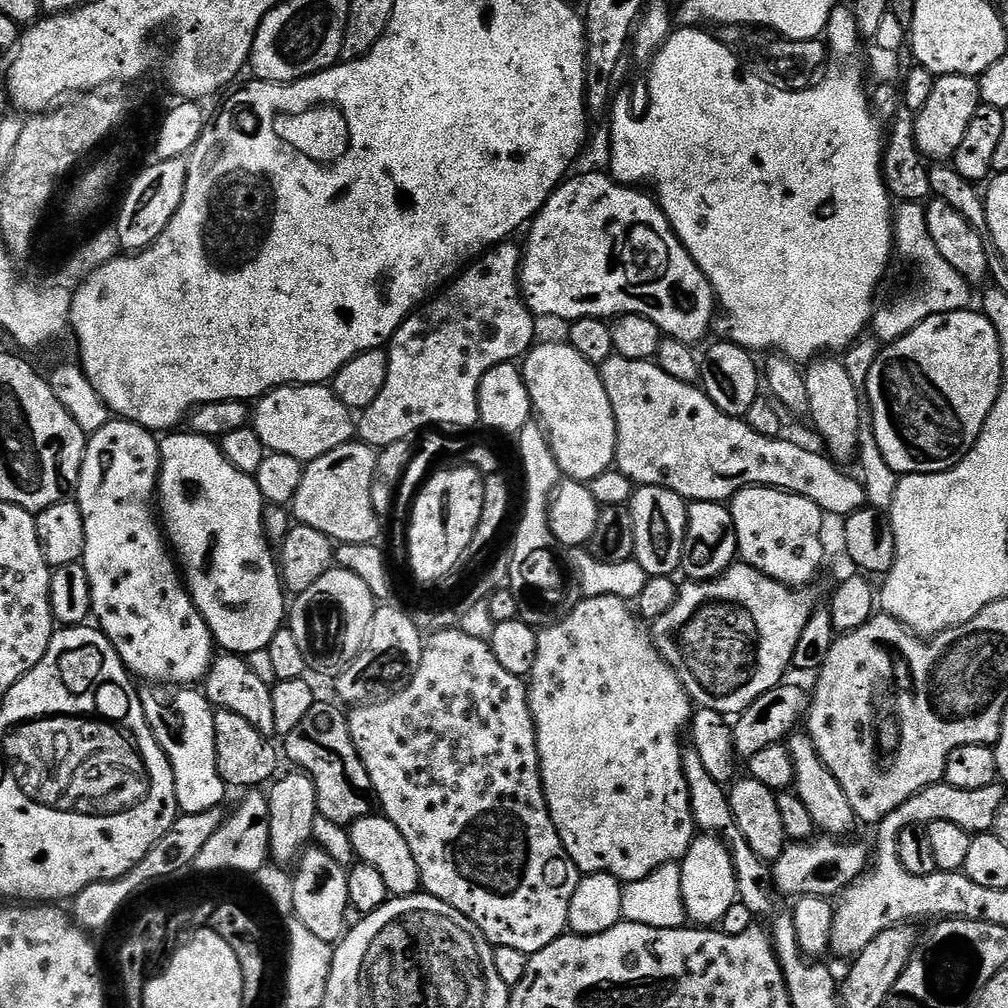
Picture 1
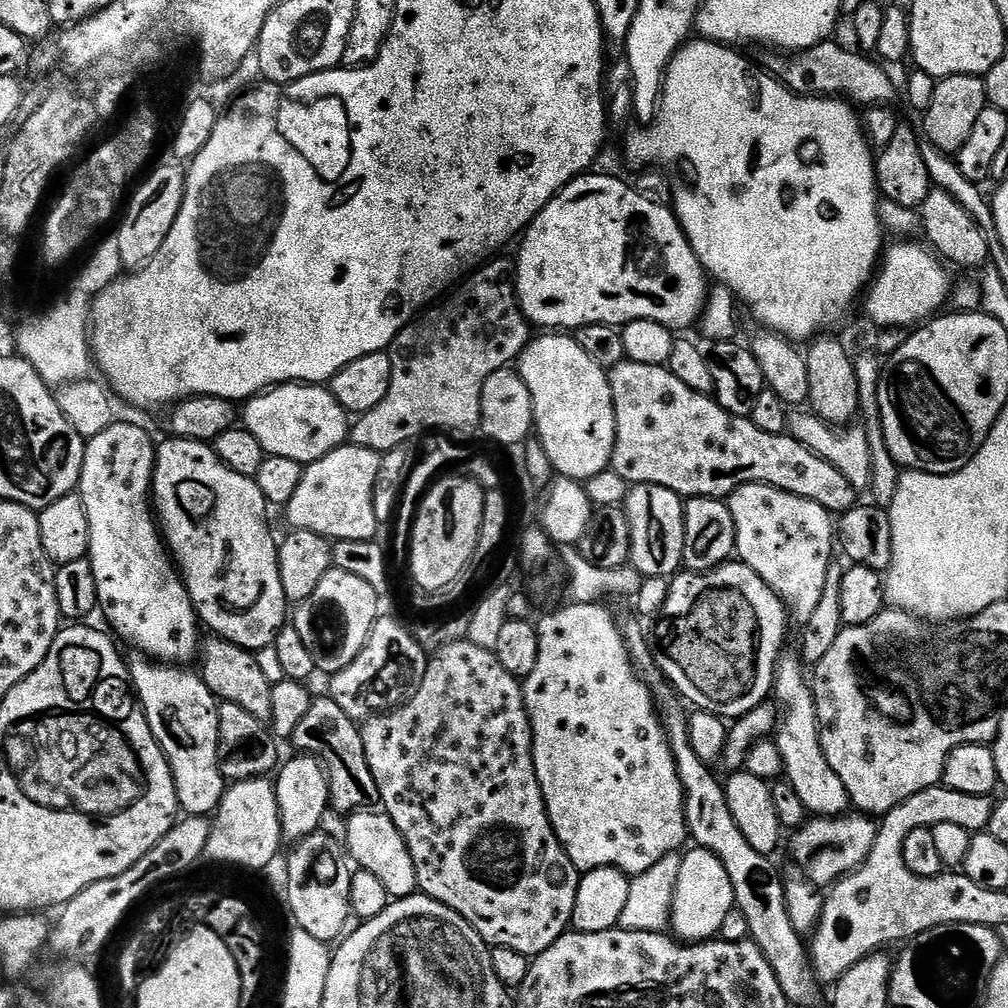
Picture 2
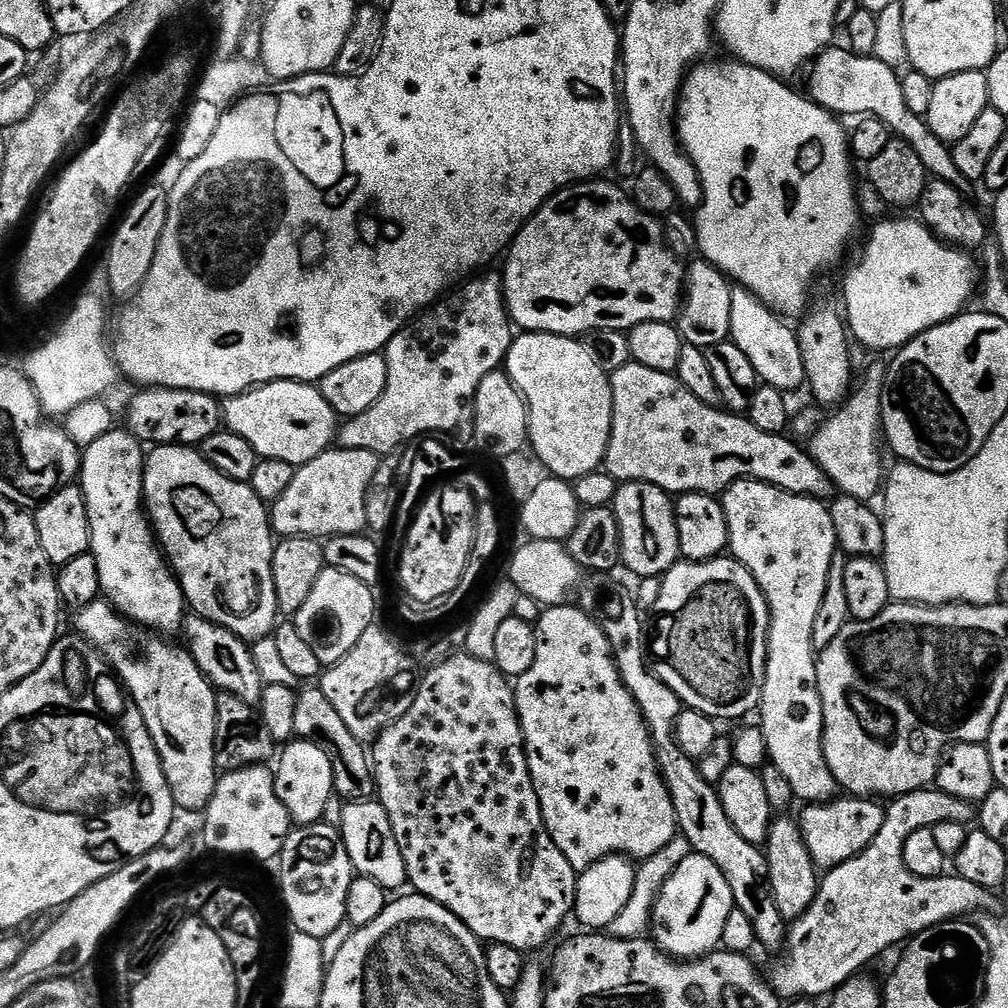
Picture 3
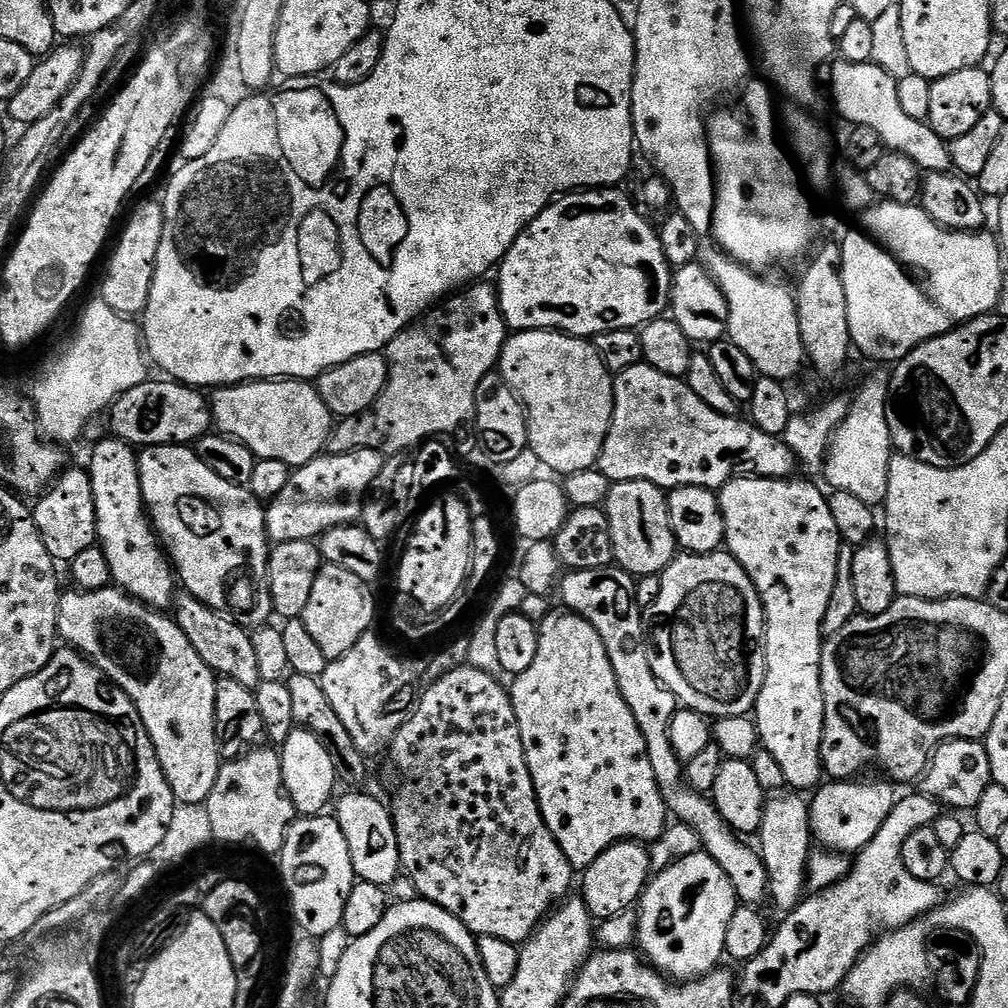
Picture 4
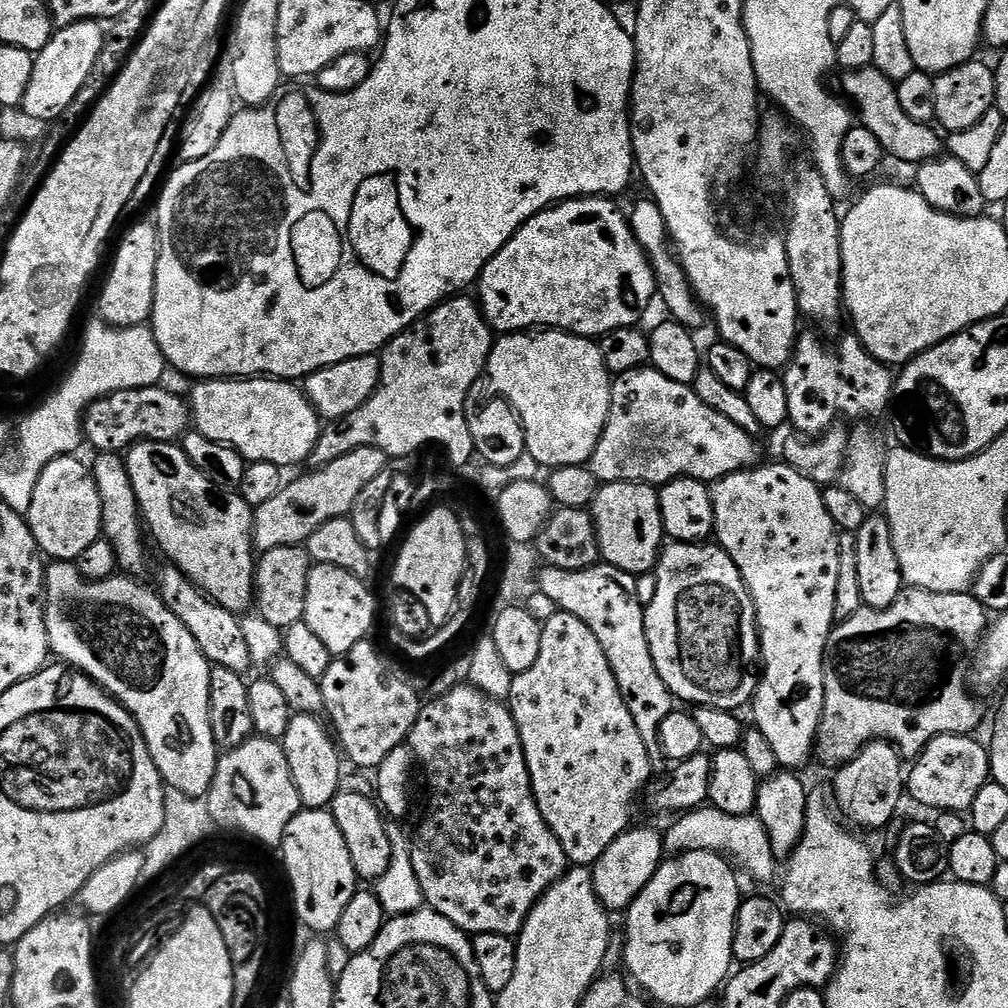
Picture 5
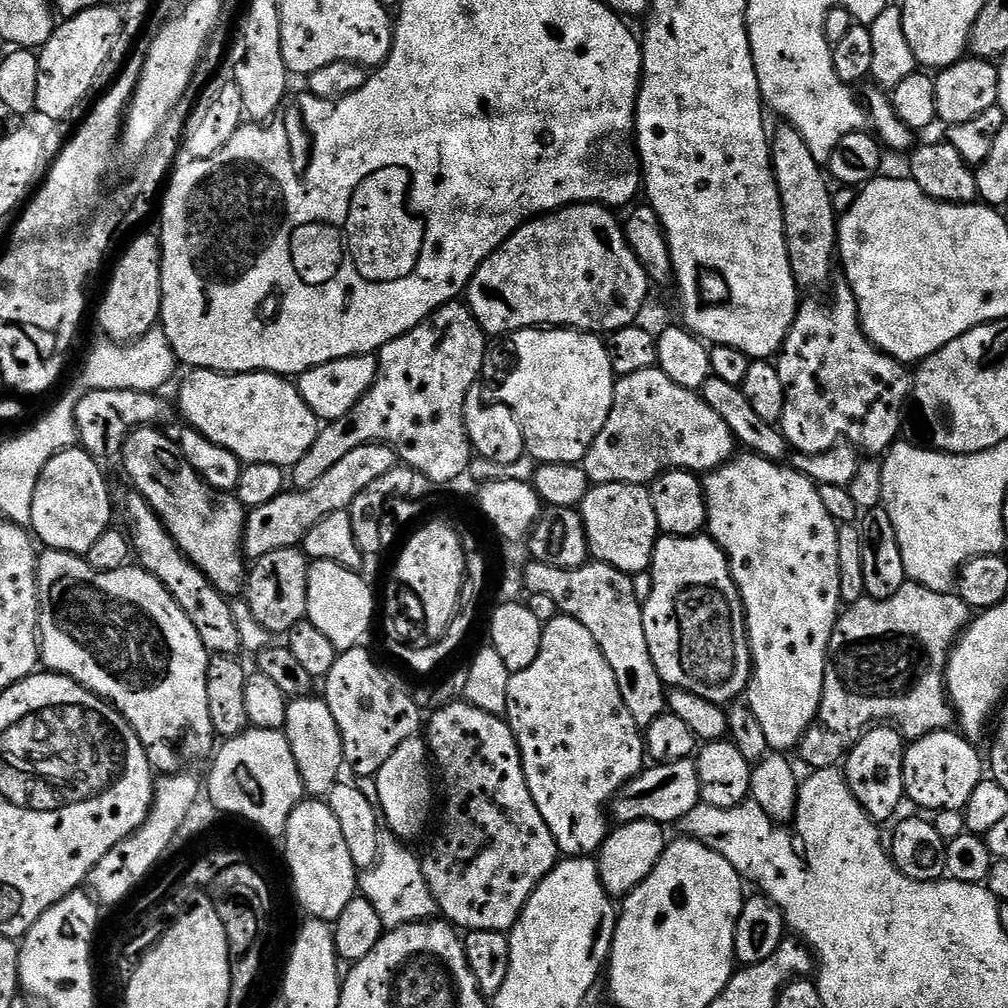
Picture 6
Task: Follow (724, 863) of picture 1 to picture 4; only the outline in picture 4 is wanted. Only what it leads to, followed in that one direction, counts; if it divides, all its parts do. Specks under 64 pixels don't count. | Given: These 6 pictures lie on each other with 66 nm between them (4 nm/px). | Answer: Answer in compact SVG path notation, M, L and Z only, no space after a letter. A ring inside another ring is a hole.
M695 852L676 860L669 868L663 868L649 879L638 901L640 912L636 916L635 943L643 959L657 972L676 982L697 980L708 972L717 971L719 964L716 963L725 959L726 926L730 926L730 918L734 918L737 907L736 891L722 866L718 866L718 862L714 862L707 852Z

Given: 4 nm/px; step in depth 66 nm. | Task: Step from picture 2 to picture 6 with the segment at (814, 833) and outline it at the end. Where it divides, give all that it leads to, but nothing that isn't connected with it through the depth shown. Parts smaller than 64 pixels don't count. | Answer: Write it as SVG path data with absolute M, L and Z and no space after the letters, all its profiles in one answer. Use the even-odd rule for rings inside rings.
M872 726L846 753L842 764L844 777L848 779L854 798L864 807L866 814L877 822L888 820L905 803L904 750L906 741L895 726Z

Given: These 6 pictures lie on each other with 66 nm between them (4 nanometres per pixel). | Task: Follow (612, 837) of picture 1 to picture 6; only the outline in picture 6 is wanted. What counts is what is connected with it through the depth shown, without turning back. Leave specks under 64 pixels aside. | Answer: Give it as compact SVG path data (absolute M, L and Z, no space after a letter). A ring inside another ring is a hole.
M557 614L544 626L538 658L534 658L526 670L512 673L510 690L506 690L506 719L520 747L534 806L538 806L538 814L542 814L546 826L550 826L557 849L568 858L599 853L610 831L606 809L619 788L644 771L646 740L634 718L630 718L622 694L618 694L618 682L614 682L610 662L606 662L598 642L594 642L594 634L590 634L582 622Z

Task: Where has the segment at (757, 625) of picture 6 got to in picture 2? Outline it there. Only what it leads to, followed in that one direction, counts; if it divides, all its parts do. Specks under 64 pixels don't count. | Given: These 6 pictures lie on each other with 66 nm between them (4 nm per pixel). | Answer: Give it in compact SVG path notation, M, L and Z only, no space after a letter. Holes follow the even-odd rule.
M743 484L726 503L734 518L735 555L739 563L750 566L770 590L780 595L789 617L804 625L814 614L826 586L828 565L833 563L834 516L818 502L783 492L769 484ZM796 658L781 659L776 666L774 696L780 709L774 739L782 754L783 775L794 786L798 798L802 798L805 813L813 817L841 816L849 811L850 801L846 786L842 786L842 778L834 774L830 762L826 762L826 754L822 754L820 723L816 720L816 699L812 697L812 686L806 672L804 676L804 671L805 665Z

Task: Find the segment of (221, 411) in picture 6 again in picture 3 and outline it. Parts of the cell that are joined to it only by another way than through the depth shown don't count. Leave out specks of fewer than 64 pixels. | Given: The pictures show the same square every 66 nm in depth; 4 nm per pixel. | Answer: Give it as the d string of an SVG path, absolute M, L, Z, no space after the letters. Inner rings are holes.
M275 380L272 384L262 384L247 392L227 397L222 404L222 424L227 431L238 434L254 446L257 457L266 460L281 460L297 466L318 458L318 454L333 447L338 436L336 411L326 402L319 387L299 380Z

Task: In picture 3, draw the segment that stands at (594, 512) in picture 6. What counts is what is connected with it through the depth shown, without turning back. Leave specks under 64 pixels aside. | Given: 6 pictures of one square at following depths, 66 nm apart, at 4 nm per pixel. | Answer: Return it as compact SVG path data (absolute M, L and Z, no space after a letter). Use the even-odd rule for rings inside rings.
M641 480L621 483L610 505L618 518L620 559L636 578L663 577L681 559L674 500L658 486Z

